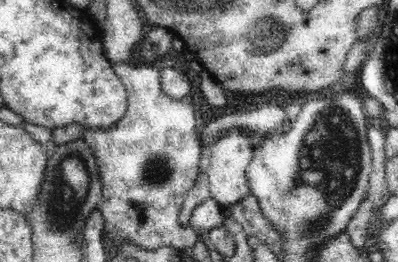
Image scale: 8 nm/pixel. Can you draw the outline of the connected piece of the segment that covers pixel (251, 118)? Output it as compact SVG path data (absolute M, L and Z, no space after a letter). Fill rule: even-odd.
M255 105L255 109L249 109L245 113L233 113L225 115L219 119L213 119L209 123L209 129L203 129L203 137L219 137L225 131L229 131L231 125L243 125L245 131L253 135L269 135L269 133L279 133L281 127L287 121L287 113L279 105Z

